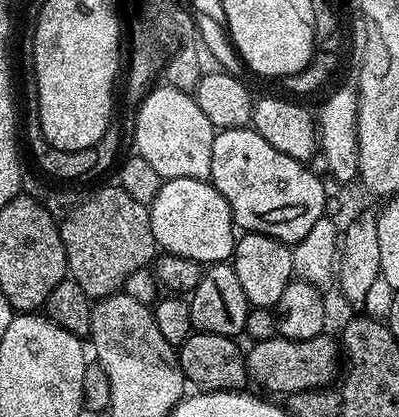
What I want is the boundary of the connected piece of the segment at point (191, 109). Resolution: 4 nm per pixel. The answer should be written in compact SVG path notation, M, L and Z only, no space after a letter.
M153 87L144 97L136 112L136 148L135 151L164 180L174 178L198 178L208 180L210 177L210 154L214 129L210 118L198 110L195 99L189 93L174 87Z

